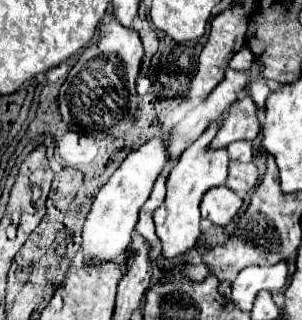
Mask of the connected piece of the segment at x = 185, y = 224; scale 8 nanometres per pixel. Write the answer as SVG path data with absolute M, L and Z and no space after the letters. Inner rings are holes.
M212 123L210 129L198 139L194 141L180 157L178 165L172 169L168 183L166 183L166 199L164 203L154 211L154 223L156 223L156 235L162 243L162 257L166 261L176 261L180 259L184 253L188 253L198 237L200 237L200 201L202 195L218 185L224 185L226 175L228 175L228 153L226 149L218 149L218 151L206 151L210 139L218 133L220 123Z

